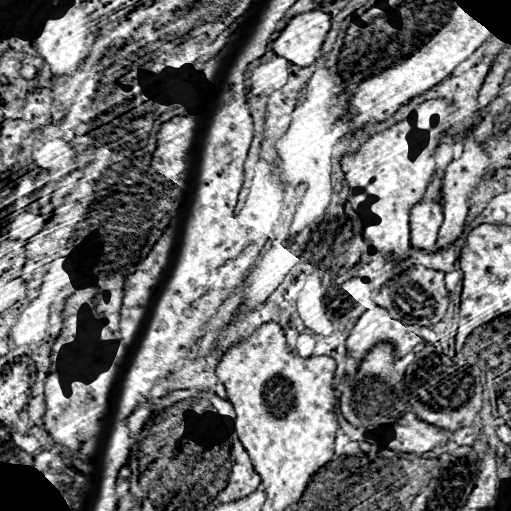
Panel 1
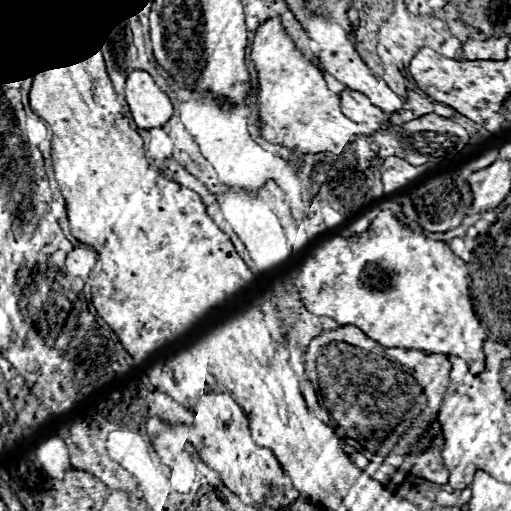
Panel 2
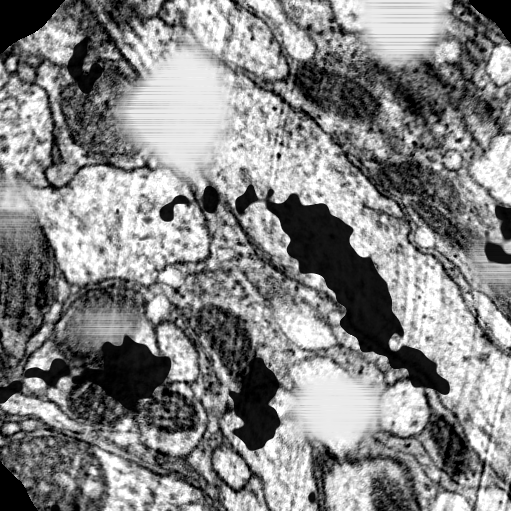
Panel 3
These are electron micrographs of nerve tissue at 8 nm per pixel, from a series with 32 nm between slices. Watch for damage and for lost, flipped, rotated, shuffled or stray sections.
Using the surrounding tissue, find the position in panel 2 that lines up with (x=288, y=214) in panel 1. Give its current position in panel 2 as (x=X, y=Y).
(x=284, y=212)

